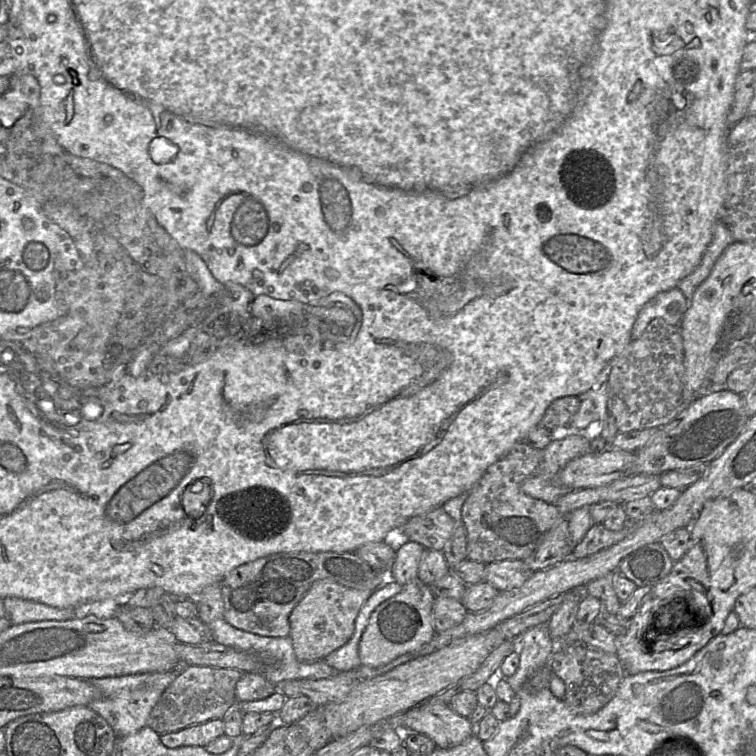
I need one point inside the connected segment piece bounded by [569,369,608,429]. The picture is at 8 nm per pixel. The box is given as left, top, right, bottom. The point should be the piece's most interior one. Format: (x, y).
(593, 407)

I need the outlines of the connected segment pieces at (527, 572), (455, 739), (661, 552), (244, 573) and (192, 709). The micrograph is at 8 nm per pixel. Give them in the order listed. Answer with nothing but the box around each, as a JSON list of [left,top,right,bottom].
[[484,560,533,592],[403,701,476,748],[617,542,674,587],[223,552,381,637],[147,666,243,734]]

